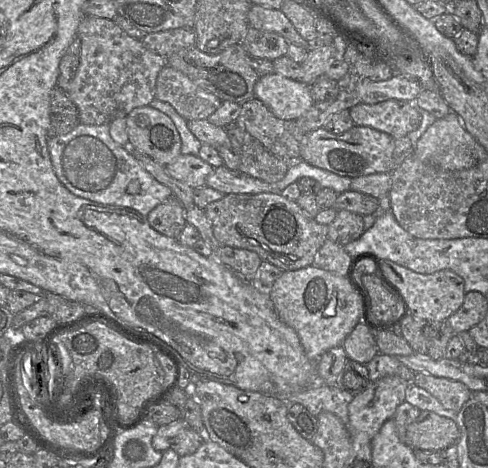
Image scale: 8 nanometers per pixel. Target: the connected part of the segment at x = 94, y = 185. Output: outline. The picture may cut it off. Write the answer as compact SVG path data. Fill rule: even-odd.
M78 123L66 134L48 137L51 164L60 183L72 194L106 206L134 210L142 216L173 196L170 188L158 182L132 155L129 147L115 142L108 124ZM132 180L140 183L139 193L129 194L127 186Z

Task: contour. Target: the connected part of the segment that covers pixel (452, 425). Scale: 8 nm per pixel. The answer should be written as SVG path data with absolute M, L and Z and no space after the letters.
M423 411L419 418L407 426L403 443L412 449L442 451L456 445L459 437L460 431L454 420Z

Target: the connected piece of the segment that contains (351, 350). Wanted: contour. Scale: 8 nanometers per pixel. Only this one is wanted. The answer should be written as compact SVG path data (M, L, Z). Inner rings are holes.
M361 321L342 342L348 359L367 364L379 351L374 333Z

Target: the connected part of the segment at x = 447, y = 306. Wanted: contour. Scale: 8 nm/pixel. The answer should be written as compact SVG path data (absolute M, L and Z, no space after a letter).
M381 260L381 267L388 281L402 296L407 315L416 319L446 321L464 302L464 280L449 269L433 274L419 274L390 260Z

